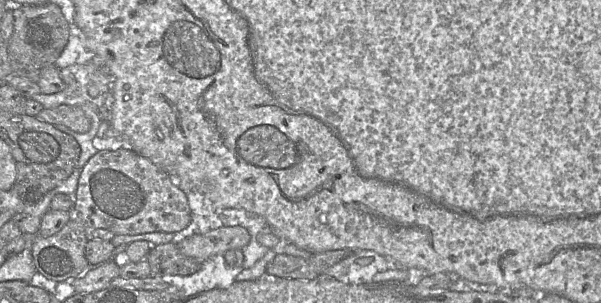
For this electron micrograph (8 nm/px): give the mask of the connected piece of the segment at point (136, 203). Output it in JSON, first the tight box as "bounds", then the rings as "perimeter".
{"bounds":[72,148,191,235],"perimeter":[[[124,148],[93,155],[84,165],[72,196],[72,215],[88,230],[106,229],[115,235],[175,233],[191,222],[186,194],[150,160]]]}

